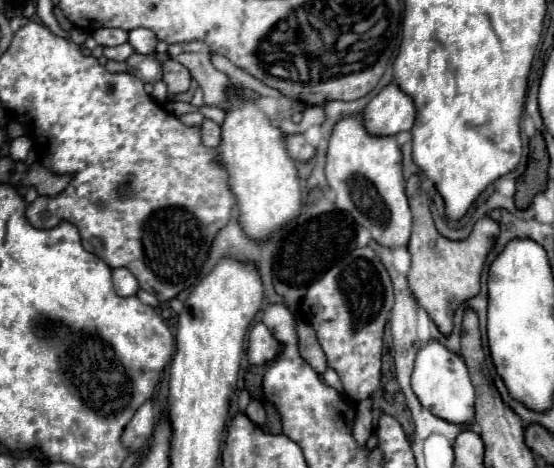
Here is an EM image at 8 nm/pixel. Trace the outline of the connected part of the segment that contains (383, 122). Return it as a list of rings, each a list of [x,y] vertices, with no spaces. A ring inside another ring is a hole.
[[[389,83],[379,91],[377,97],[369,101],[363,109],[363,123],[371,133],[397,135],[401,131],[411,131],[417,117],[413,99],[399,89],[399,85]]]

